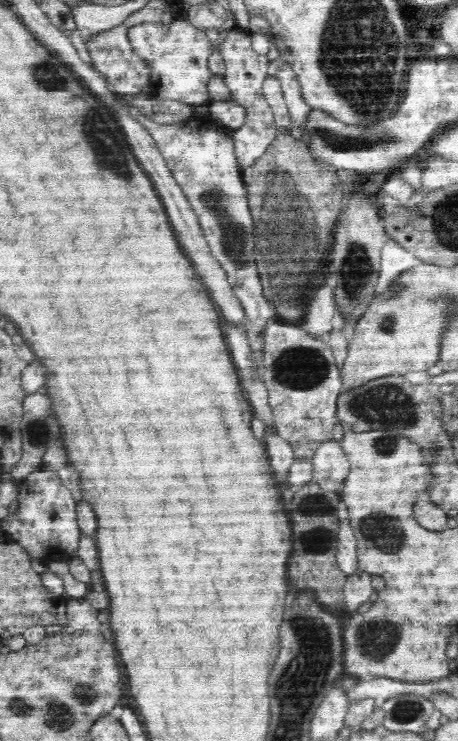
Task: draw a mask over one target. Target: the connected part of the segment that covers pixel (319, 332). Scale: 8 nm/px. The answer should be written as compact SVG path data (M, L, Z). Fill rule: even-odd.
M324 282L312 296L308 310L305 312L306 322L301 325L313 338L324 342L324 336L332 330L332 318L334 318L335 300L332 300L332 288Z

